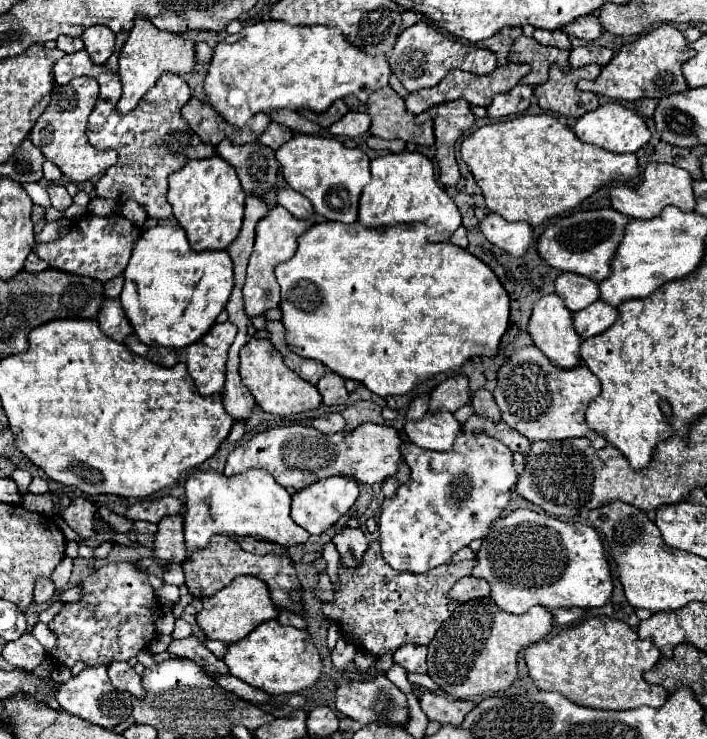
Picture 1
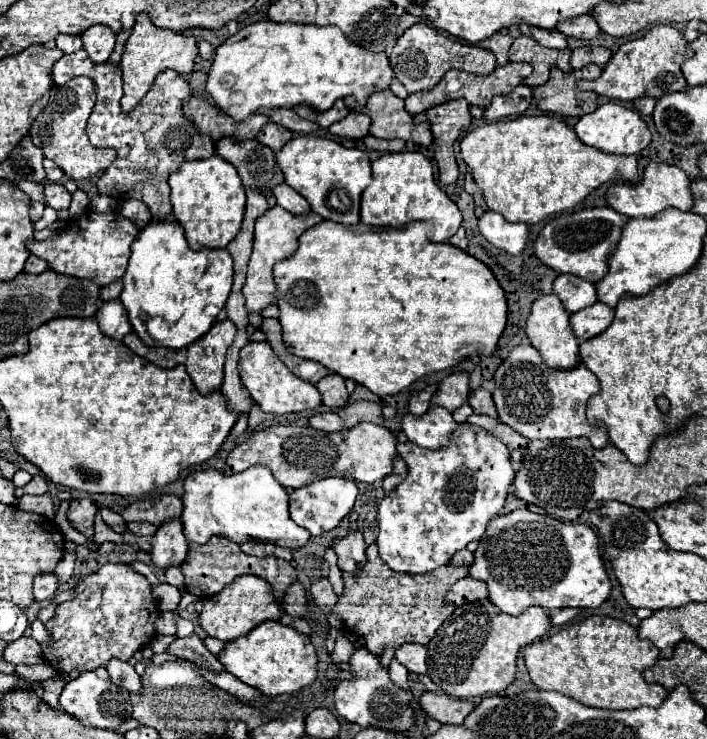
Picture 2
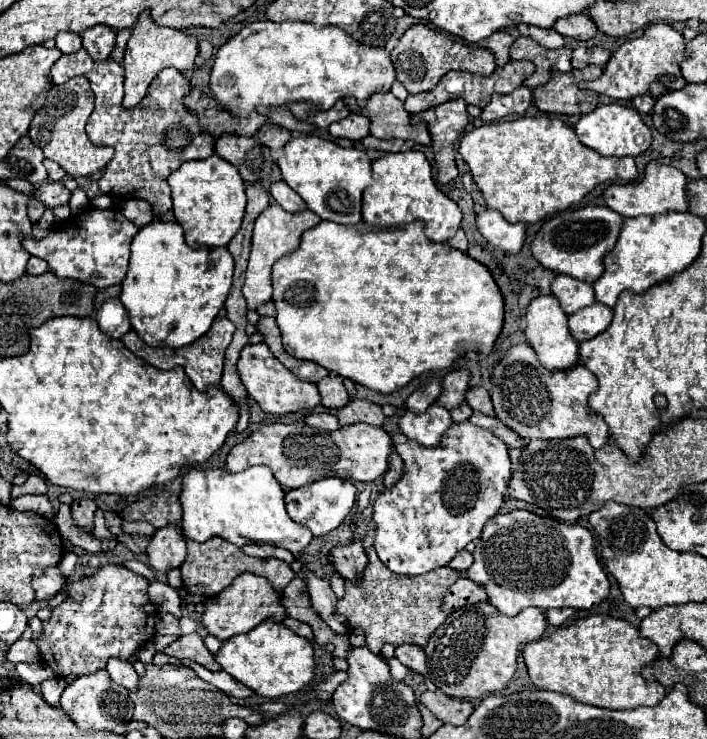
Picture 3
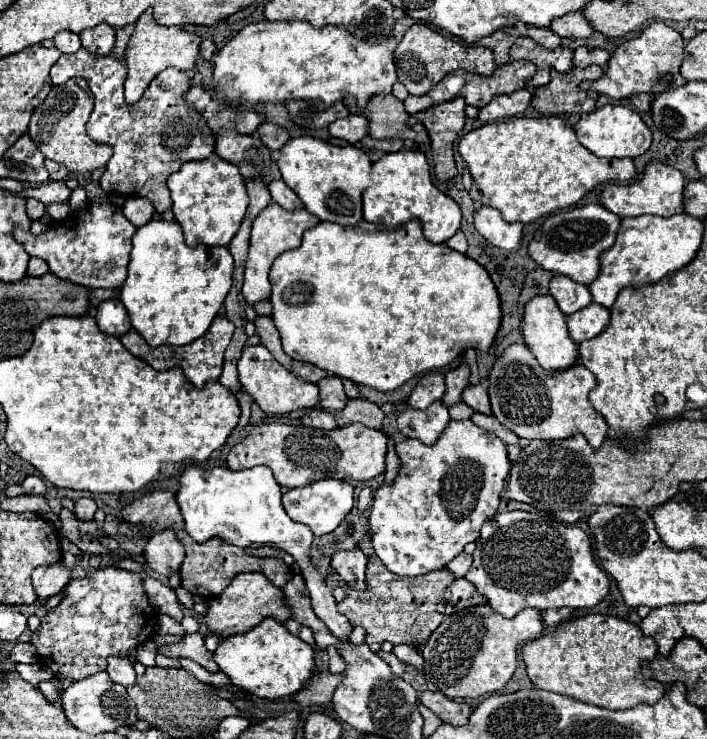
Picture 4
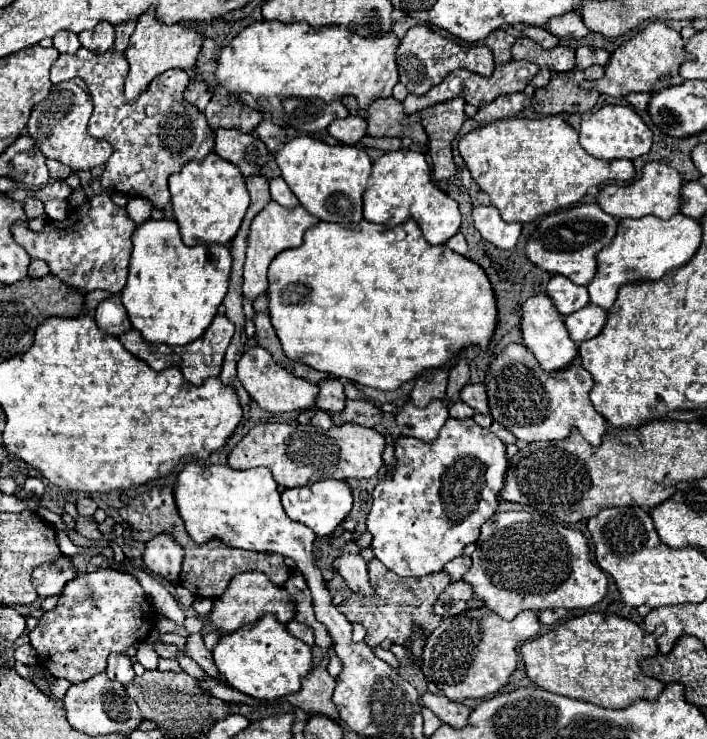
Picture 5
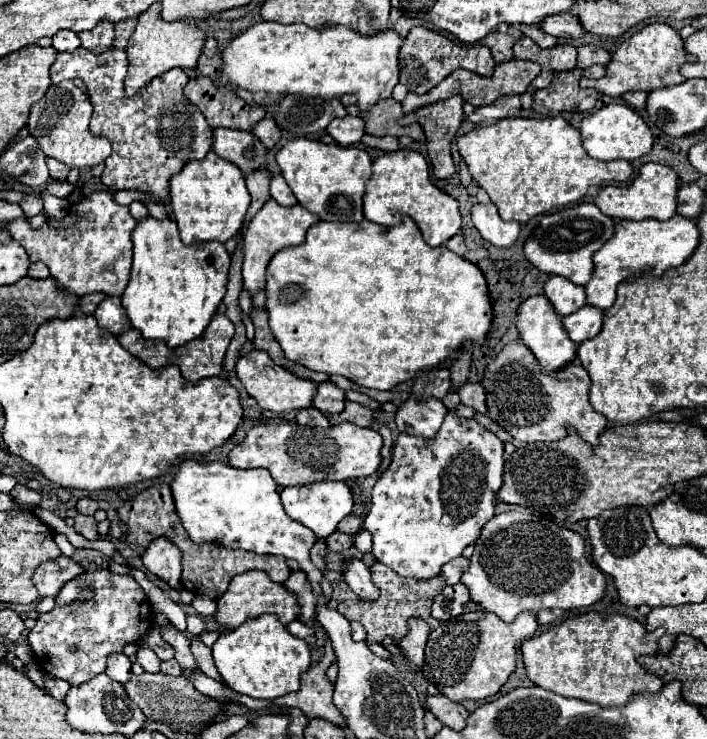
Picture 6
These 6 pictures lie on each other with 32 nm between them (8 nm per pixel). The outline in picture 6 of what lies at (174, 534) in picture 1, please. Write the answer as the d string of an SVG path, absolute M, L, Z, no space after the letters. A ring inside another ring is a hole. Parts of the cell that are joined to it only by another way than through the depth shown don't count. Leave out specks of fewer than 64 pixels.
M156 538L142 556L146 570L158 576L160 580L164 580L174 590L182 590L180 560L182 560L182 552L176 550L176 546L172 546L172 542L166 538Z

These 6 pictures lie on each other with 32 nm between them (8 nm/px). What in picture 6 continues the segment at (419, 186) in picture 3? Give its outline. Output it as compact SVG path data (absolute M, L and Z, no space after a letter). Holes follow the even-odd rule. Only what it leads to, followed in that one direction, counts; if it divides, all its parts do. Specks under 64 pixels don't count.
M406 148L386 152L374 160L374 174L366 184L364 218L382 226L394 226L402 216L410 216L430 246L442 246L462 228L458 202L430 182L428 164L422 154Z

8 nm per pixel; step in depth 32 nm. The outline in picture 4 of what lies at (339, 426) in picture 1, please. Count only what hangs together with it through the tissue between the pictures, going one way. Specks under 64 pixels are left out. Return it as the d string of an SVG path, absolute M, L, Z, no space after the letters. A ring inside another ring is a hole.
M312 408L312 410L306 410L306 414L300 418L300 422L304 426L312 426L312 428L322 428L322 430L332 430L336 428L336 420L330 412L326 410L318 410L318 408Z

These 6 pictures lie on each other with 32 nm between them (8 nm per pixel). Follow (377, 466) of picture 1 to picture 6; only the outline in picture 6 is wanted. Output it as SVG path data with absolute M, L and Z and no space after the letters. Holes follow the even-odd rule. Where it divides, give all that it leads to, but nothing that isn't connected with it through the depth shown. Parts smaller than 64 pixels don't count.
M294 422L260 424L254 426L238 446L234 446L228 462L236 468L266 468L280 486L304 486L322 480L348 482L376 472L382 460L380 448L382 436L372 428L356 424L338 424L330 428L312 428Z

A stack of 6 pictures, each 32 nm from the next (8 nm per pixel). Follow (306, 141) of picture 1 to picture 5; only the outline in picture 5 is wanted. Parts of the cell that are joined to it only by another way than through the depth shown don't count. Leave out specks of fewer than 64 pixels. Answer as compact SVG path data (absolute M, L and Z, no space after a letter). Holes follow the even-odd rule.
M298 136L276 152L276 162L282 170L282 178L310 214L340 224L362 220L362 194L368 186L372 168L372 162L362 148L330 146L310 136Z

